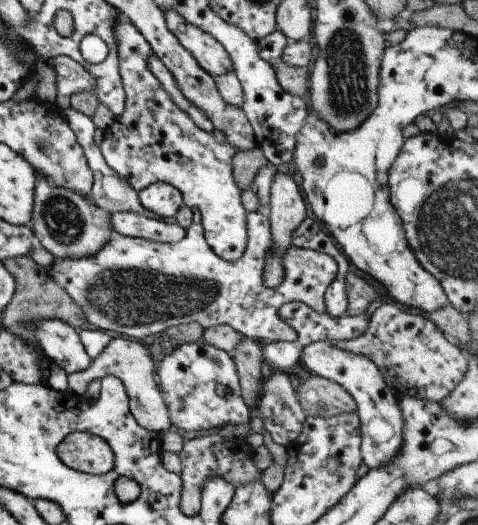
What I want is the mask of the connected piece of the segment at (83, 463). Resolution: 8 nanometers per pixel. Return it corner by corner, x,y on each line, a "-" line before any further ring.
74,432
57,445
57,456
65,466
77,472
100,475
109,472
115,455
101,438
86,432

